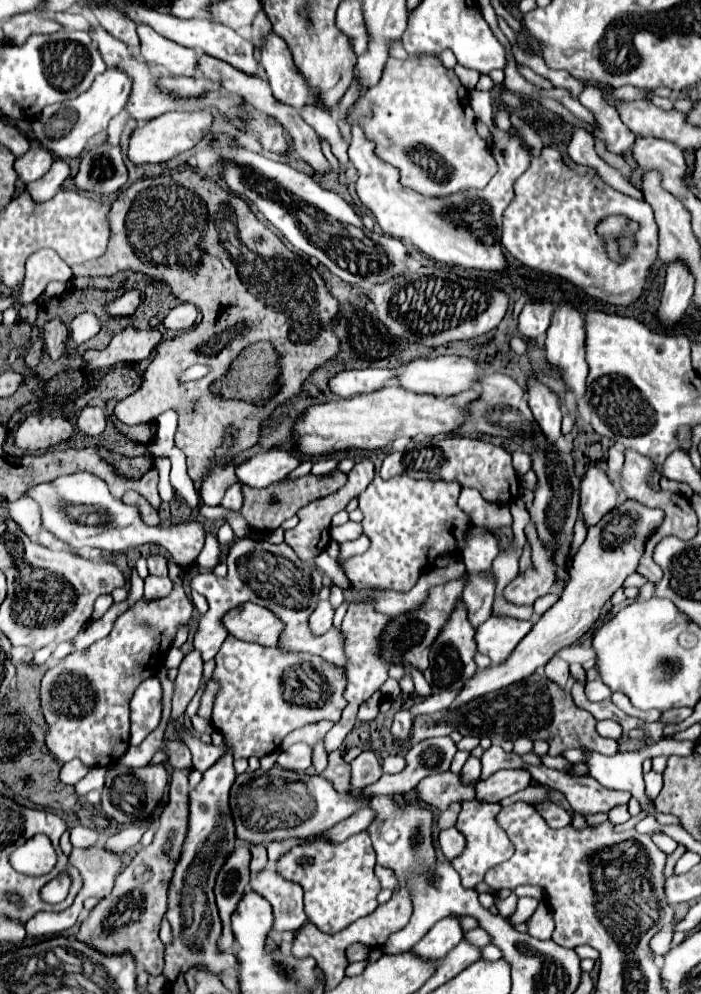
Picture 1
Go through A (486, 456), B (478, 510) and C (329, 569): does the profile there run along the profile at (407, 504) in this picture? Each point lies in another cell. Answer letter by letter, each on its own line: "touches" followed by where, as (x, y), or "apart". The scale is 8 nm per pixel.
A: touches (421, 478)
B: touches (463, 510)
C: touches (345, 573)

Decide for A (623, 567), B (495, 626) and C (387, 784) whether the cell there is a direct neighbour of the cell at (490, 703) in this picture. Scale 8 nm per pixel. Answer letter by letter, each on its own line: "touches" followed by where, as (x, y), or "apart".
A: touches (495, 690)
B: apart
C: touches (427, 738)

